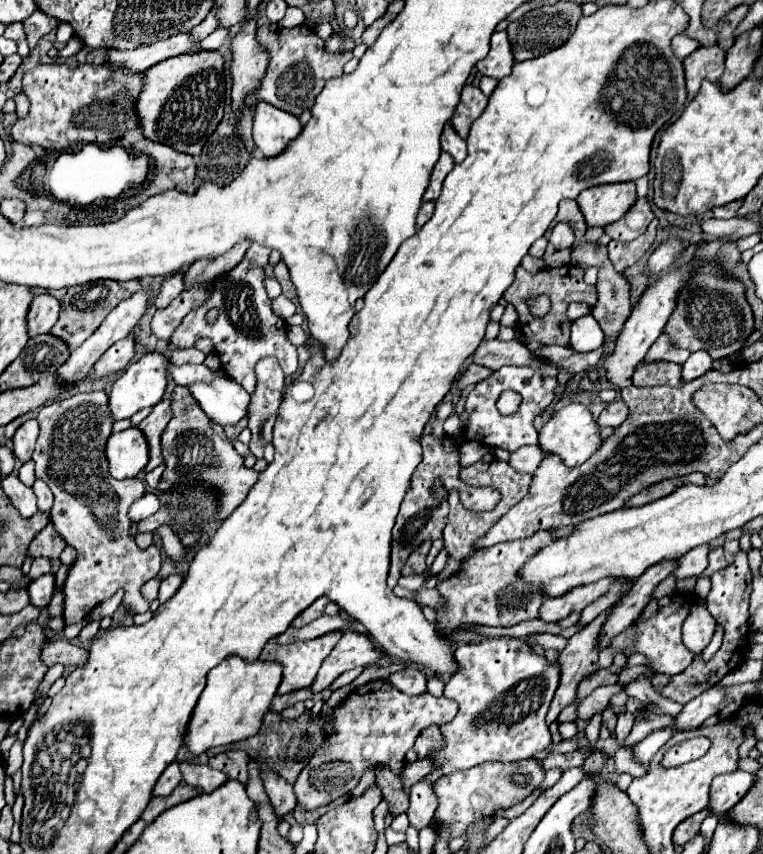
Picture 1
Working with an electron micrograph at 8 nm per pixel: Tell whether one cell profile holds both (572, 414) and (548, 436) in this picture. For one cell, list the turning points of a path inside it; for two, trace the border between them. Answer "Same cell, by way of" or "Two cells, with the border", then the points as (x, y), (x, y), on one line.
Same cell, by way of (551, 442)

